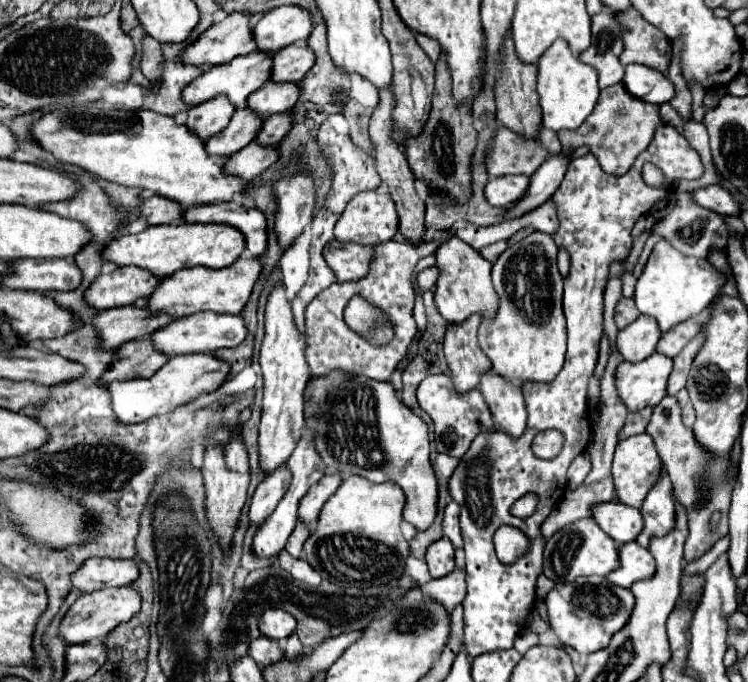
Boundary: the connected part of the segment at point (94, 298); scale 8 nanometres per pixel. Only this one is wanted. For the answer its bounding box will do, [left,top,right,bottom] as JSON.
[85,265,161,309]

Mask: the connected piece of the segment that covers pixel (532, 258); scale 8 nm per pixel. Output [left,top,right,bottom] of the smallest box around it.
[479,233,567,385]

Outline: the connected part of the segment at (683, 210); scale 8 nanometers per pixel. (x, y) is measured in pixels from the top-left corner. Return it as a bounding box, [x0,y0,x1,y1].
[653,193,731,259]

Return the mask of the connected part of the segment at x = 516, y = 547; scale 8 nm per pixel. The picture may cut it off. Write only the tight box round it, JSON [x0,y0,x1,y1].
[495,525,529,563]

